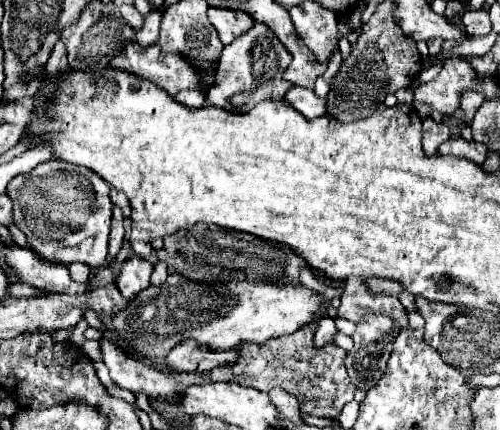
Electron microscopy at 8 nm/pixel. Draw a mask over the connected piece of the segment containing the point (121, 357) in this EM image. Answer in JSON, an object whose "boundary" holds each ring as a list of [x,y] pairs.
{"boundary":[[[103,337],[99,343],[103,363],[107,365],[111,379],[123,389],[129,389],[133,393],[145,393],[149,399],[175,401],[179,393],[191,385],[189,375],[161,373],[133,357],[127,357],[127,353],[119,345],[111,343],[107,337]]]}

